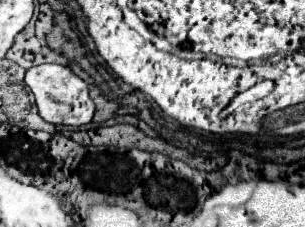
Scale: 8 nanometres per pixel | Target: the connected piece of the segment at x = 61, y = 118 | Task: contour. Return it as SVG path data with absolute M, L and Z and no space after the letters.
M39 64L25 72L23 82L31 88L39 114L45 122L65 124L65 126L83 126L91 122L95 104L89 98L89 86L71 68L59 66L59 64Z

